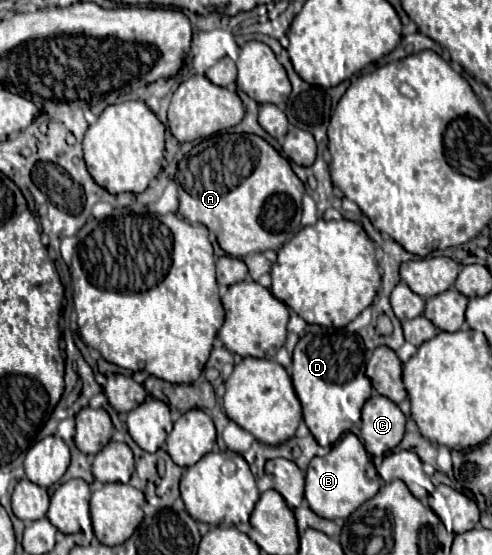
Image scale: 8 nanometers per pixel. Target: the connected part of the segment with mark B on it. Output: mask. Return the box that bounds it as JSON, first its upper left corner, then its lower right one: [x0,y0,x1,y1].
[304,432,380,520]

